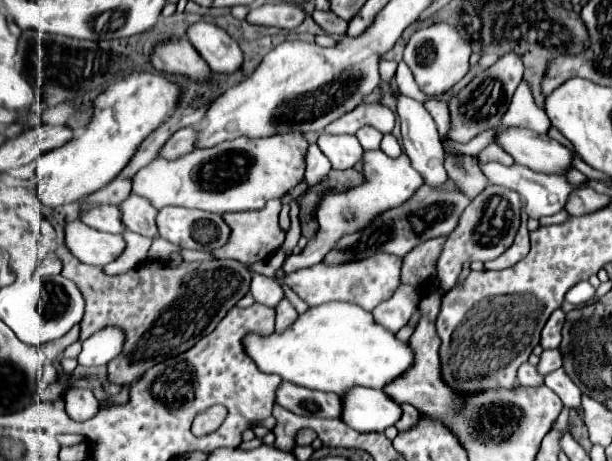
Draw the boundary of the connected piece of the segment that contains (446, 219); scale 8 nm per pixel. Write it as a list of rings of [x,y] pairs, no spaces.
[[[447,181],[447,189],[443,189],[443,193],[435,193],[435,189],[427,189],[423,185],[409,201],[379,215],[365,231],[343,237],[323,261],[329,265],[337,265],[343,261],[365,259],[375,253],[393,253],[397,257],[403,257],[423,241],[429,241],[439,235],[449,235],[451,229],[455,229],[455,225],[459,223],[459,217],[469,203],[471,199],[465,193],[459,193],[453,181]]]

